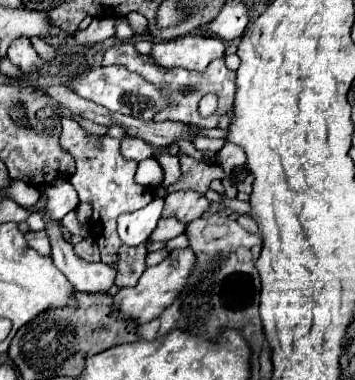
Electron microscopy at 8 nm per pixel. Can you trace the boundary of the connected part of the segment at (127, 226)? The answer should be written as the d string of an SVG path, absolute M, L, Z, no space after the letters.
M154 197L152 203L148 203L144 209L132 211L132 213L124 213L118 217L118 235L124 241L124 245L136 247L142 245L144 241L148 241L150 233L154 231L160 213L162 213L164 201Z

